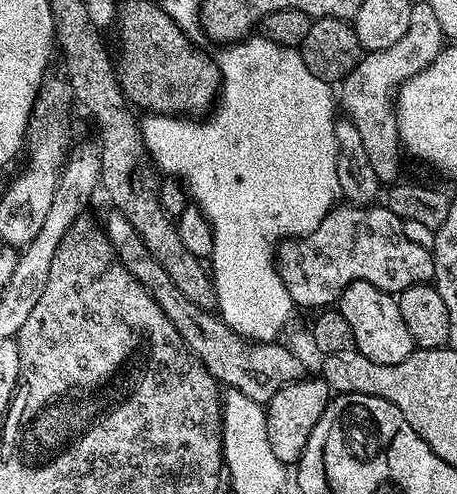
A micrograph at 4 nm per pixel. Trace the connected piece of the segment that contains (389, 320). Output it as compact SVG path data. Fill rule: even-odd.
M366 281L351 283L341 297L335 302L336 309L351 326L351 335L355 335L355 349L367 355L371 363L403 363L413 354L415 348L411 339L411 331L407 331L407 323L403 323L403 315L399 315L397 297L385 293Z

